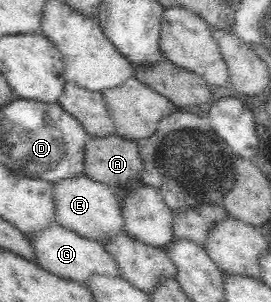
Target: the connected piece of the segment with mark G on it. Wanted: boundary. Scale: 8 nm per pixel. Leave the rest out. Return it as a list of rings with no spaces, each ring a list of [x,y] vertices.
[[[56,223],[38,232],[32,239],[36,263],[45,271],[62,277],[73,283],[88,285],[90,277],[112,277],[122,279],[116,260],[106,251],[104,244],[96,240],[86,239],[78,234],[66,230]]]

